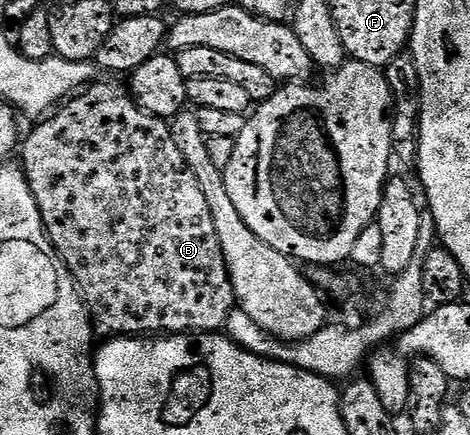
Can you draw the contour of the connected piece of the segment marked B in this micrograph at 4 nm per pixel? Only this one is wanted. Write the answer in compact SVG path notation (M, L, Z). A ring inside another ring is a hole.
M97 79L92 82L91 85L79 90L75 95L68 98L67 101L63 102L51 115L43 118L35 126L36 129L28 138L23 138L22 141L22 153L24 149L24 161L22 160L22 168L24 171L24 177L28 180L28 186L30 191L34 195L34 199L38 203L38 211L42 215L42 223L44 229L48 232L49 239L52 240L52 246L55 247L56 252L59 253L60 257L66 263L66 267L72 272L73 277L76 278L77 285L84 287L89 281L96 289L83 290L82 296L84 304L88 306L88 312L94 318L95 324L100 325L108 332L108 335L171 335L174 333L214 333L223 330L228 324L228 312L232 309L237 308L237 299L234 291L234 287L231 285L231 277L228 274L228 267L226 259L223 257L222 243L218 237L218 231L214 225L214 215L210 215L210 203L206 203L206 195L202 195L202 187L198 187L198 179L188 170L188 164L184 161L182 151L178 147L178 143L174 143L172 138L172 127L171 124L163 117L155 117L153 113L148 113L138 102L136 102L131 92L127 88L124 89L119 85L119 80L116 79ZM208 281L212 281L212 289L204 289L208 285Z

